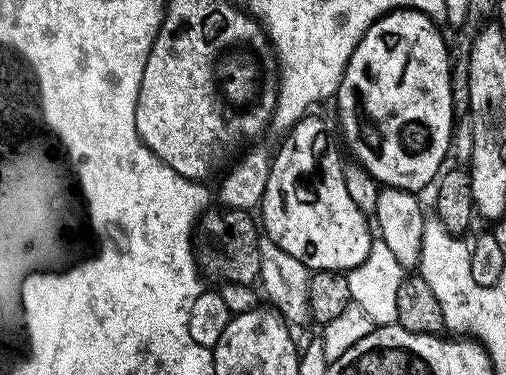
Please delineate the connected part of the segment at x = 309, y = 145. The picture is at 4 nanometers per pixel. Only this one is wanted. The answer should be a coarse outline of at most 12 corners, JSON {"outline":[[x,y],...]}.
{"outline":[[313,115],[280,141],[259,220],[310,270],[374,251],[338,141]]}

